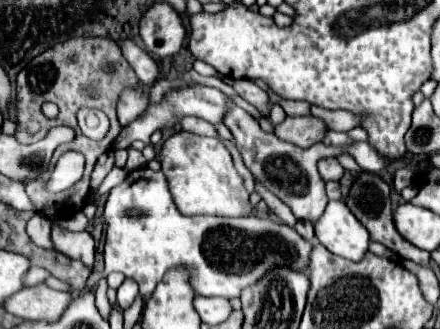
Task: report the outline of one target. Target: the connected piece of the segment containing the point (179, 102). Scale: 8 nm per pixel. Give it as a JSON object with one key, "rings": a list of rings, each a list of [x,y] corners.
{"rings":[[[188,84],[188,86],[182,86],[182,88],[176,88],[176,90],[170,90],[168,94],[164,94],[164,98],[156,104],[150,104],[146,108],[144,114],[140,114],[134,122],[130,122],[126,128],[122,128],[122,132],[118,135],[114,143],[115,150],[122,150],[122,148],[128,148],[134,140],[142,140],[142,142],[150,142],[150,136],[156,132],[156,130],[170,130],[174,128],[176,124],[180,124],[182,118],[186,116],[196,116],[196,118],[202,118],[206,122],[222,122],[222,116],[224,116],[224,106],[228,106],[228,98],[216,90],[216,88],[210,88],[210,86],[202,86],[202,84]]]}

